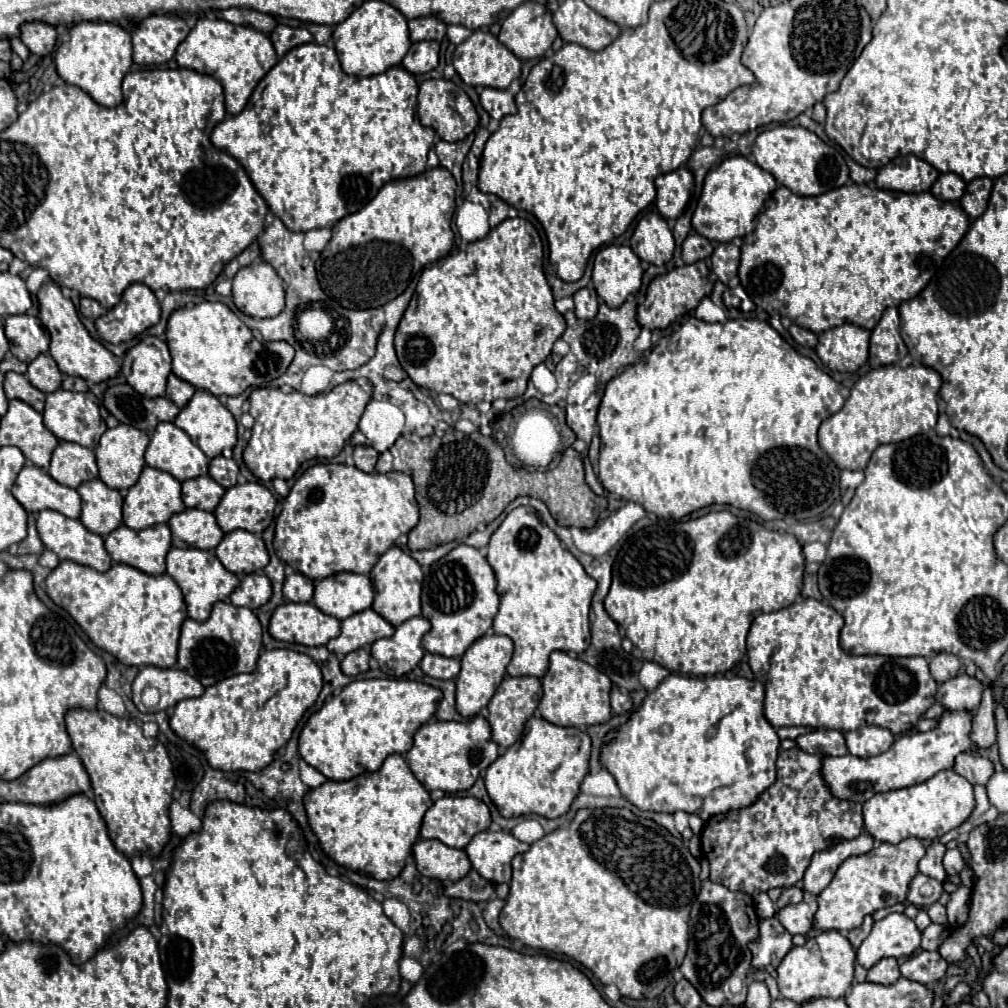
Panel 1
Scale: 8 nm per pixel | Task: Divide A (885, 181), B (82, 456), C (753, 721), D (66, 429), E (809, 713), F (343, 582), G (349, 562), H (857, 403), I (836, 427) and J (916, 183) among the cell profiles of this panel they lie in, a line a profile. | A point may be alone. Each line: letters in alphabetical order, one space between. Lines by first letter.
A J
B
C
D
E
F
G
H I

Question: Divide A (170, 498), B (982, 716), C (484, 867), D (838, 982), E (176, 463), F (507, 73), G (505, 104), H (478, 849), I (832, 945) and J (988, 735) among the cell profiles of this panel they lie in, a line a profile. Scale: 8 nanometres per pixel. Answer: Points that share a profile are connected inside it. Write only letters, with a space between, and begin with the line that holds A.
A
B J
C H
D I
E
F
G

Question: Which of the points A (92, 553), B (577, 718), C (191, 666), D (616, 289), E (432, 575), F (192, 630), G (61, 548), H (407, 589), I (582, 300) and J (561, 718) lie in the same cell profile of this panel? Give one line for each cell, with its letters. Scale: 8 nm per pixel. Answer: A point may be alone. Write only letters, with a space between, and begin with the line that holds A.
A G
B J
C F
D
E
H
I

